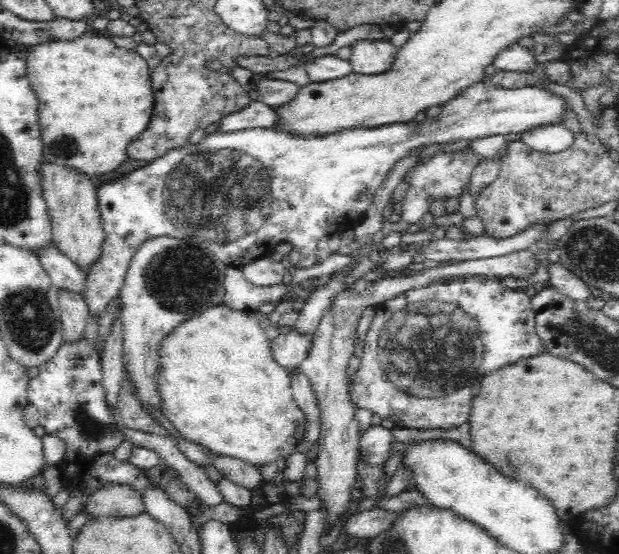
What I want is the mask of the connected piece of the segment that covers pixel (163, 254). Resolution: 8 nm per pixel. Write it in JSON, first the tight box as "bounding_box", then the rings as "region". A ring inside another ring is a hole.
{"bounding_box":[118,236,227,415],"region":[[[168,236],[146,240],[146,243],[138,247],[130,261],[125,282],[118,294],[121,298],[122,363],[124,362],[122,369],[126,380],[132,384],[136,392],[135,399],[140,404],[148,404],[150,410],[158,408],[164,415],[164,408],[161,408],[161,385],[157,383],[158,376],[160,376],[163,340],[185,320],[190,320],[209,308],[222,306],[226,269],[227,266],[223,262],[210,258],[210,254],[204,254],[202,250],[190,246],[185,241]]]}

